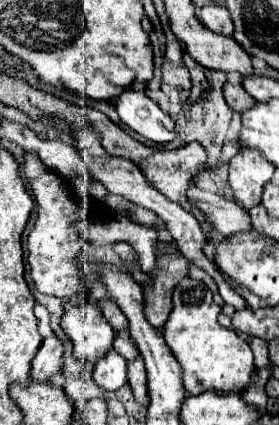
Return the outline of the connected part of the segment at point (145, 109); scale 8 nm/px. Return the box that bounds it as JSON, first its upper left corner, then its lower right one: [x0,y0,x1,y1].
[116,90,176,144]

